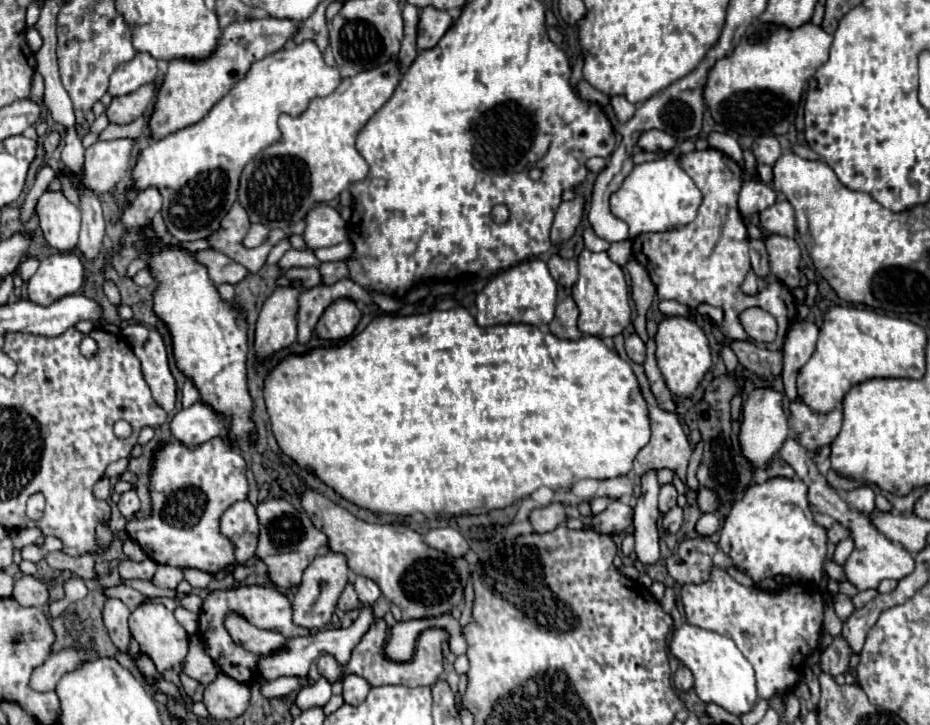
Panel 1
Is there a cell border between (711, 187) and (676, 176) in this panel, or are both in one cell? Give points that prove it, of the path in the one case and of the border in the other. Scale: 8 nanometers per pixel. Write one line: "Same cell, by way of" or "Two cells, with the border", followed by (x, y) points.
Two cells, with the border (668, 231), (683, 228), (683, 226), (693, 222), (702, 204), (701, 190), (697, 188), (695, 181), (679, 164), (680, 154)

